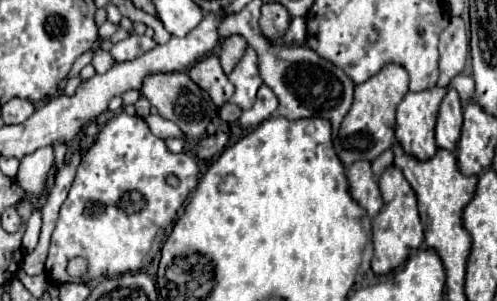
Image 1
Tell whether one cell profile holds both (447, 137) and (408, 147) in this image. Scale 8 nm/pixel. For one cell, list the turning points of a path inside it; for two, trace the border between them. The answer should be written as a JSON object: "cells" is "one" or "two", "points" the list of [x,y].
{"cells":"two","points":[[438,148],[435,140],[436,119],[438,116],[439,106],[441,105],[441,102],[443,101],[443,98],[445,97],[448,88]]}

